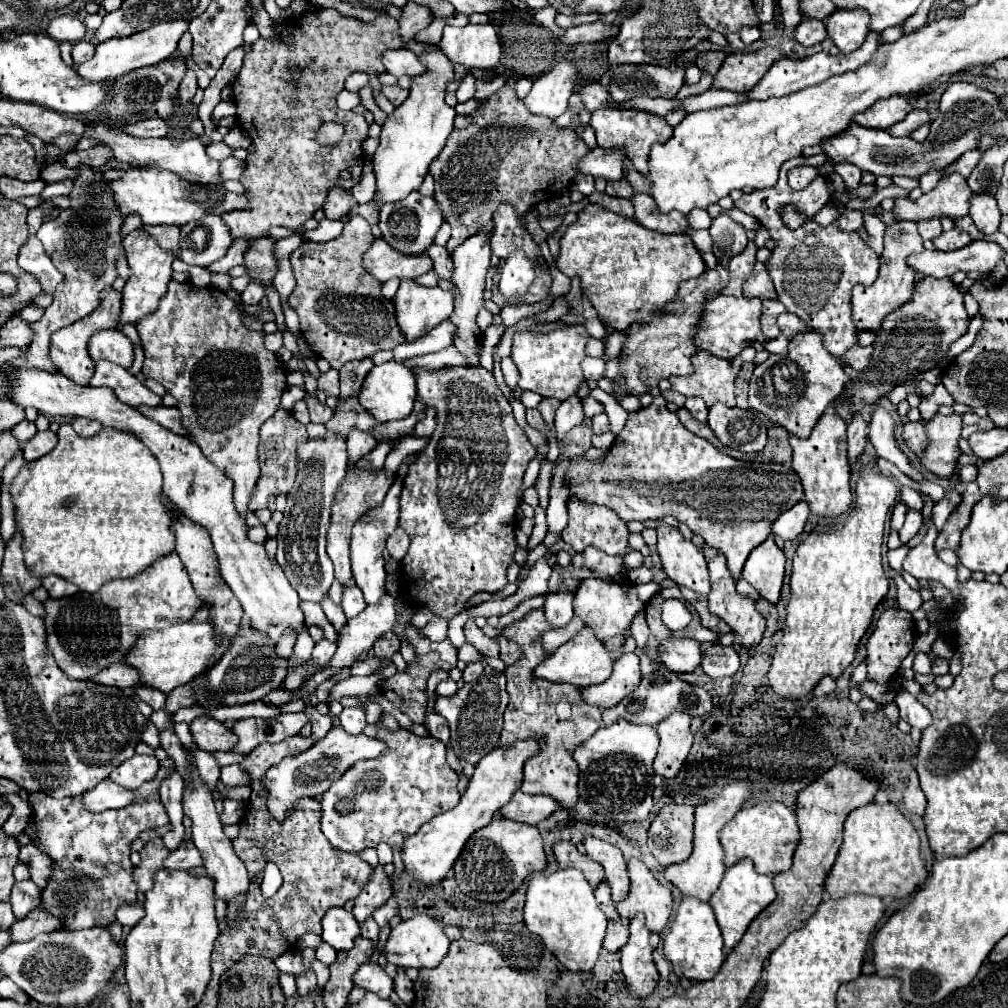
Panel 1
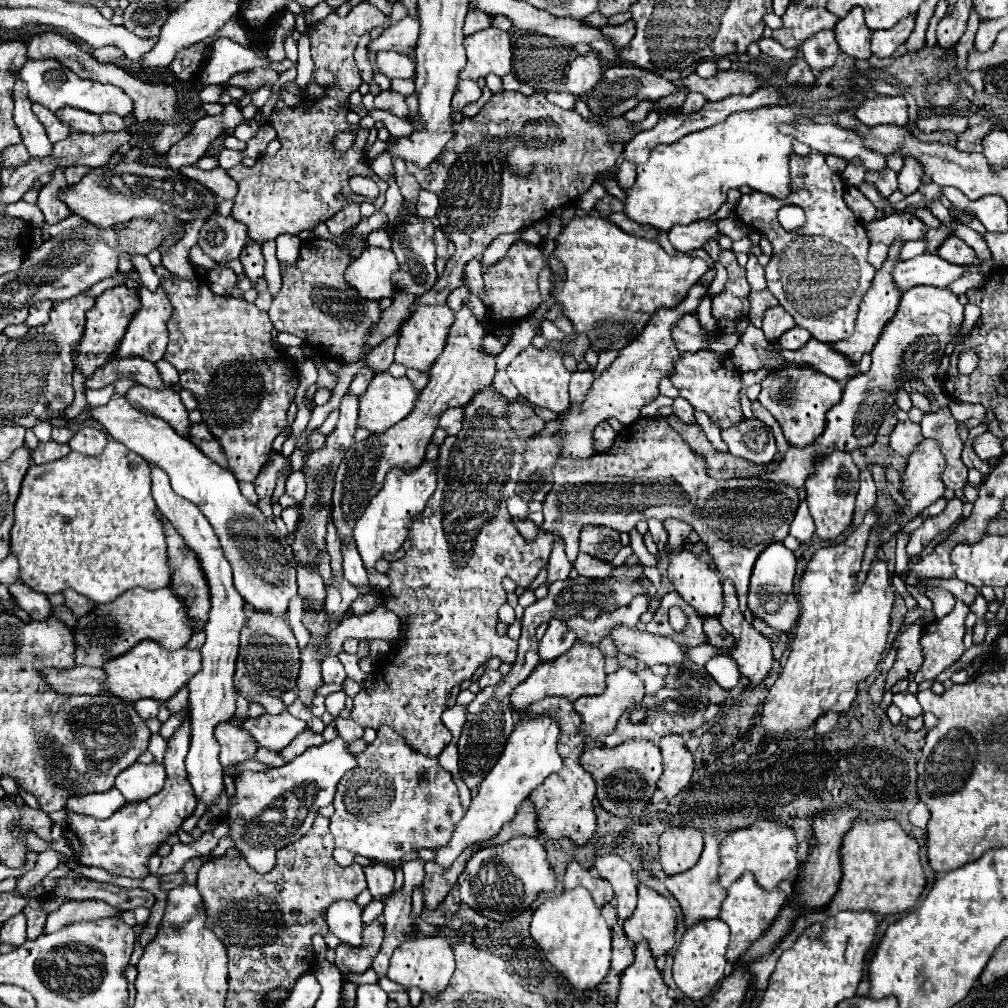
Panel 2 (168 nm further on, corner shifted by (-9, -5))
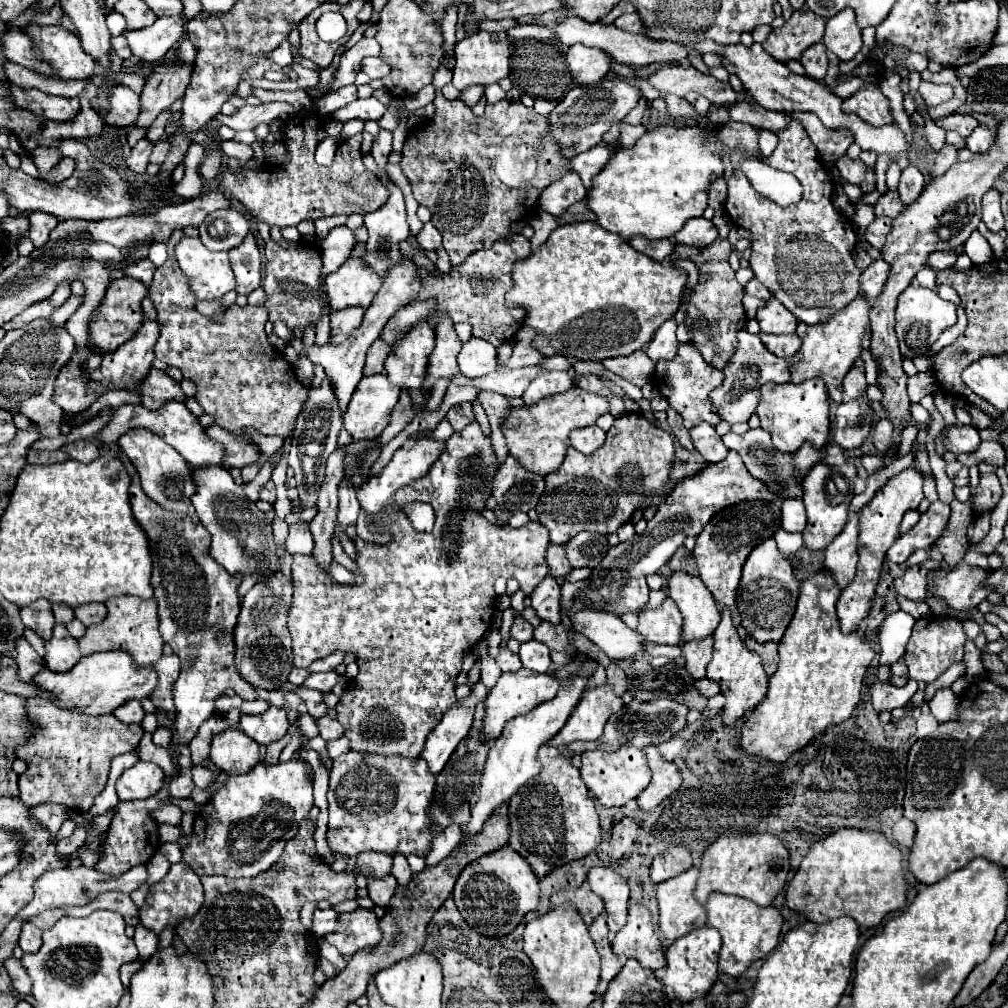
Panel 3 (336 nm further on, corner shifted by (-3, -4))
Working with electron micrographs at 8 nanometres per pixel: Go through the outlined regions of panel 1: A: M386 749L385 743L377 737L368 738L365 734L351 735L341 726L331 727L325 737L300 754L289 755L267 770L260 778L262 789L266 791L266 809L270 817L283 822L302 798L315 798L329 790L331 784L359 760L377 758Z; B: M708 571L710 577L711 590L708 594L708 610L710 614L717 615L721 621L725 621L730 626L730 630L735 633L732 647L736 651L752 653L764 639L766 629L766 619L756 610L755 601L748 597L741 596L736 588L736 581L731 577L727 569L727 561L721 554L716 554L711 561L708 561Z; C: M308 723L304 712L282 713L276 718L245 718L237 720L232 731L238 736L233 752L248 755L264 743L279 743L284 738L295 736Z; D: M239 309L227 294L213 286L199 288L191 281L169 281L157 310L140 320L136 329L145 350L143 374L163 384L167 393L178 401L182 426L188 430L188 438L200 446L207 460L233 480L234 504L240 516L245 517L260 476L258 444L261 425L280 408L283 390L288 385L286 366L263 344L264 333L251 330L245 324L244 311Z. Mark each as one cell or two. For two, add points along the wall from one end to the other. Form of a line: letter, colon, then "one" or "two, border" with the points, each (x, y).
A: one
B: one
C: one
D: one

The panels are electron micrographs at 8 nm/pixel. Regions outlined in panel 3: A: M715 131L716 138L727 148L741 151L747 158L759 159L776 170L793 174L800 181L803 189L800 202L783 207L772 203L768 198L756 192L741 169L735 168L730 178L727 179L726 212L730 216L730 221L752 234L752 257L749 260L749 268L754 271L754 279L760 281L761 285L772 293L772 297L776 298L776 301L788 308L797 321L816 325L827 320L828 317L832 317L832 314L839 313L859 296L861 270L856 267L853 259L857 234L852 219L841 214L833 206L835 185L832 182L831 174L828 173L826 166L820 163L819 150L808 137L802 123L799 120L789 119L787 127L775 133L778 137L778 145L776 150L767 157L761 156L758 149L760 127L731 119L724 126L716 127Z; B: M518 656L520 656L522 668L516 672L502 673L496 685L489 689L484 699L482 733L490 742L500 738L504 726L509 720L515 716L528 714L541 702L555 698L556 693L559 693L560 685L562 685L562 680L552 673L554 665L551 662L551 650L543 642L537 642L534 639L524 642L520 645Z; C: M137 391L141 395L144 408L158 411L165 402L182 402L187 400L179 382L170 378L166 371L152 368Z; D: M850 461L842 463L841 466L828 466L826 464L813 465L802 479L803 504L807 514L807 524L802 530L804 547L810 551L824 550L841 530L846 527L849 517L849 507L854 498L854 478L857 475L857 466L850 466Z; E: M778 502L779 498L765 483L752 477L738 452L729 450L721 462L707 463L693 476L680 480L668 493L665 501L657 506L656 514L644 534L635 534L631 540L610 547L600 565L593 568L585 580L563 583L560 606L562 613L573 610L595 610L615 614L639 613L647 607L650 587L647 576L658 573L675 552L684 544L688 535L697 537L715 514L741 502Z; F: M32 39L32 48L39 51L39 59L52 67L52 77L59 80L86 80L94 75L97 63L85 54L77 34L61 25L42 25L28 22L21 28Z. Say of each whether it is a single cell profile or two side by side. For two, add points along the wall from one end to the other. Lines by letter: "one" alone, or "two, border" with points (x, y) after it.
A: one
B: two, border (522, 667), (535, 673), (551, 671)
C: one
D: one
E: one
F: one

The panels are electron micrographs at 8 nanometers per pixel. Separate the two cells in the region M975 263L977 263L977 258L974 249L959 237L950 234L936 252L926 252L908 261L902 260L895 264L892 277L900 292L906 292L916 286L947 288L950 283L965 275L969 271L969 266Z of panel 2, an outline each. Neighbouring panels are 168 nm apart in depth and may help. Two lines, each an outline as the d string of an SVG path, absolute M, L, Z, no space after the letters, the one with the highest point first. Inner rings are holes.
M950 234L936 252L939 257L950 261L950 263L956 263L957 265L974 265L977 263L976 253L974 249L962 241L954 234Z
M926 252L895 264L892 277L900 292L916 286L947 288L969 271L969 265L957 265L942 259L935 252Z

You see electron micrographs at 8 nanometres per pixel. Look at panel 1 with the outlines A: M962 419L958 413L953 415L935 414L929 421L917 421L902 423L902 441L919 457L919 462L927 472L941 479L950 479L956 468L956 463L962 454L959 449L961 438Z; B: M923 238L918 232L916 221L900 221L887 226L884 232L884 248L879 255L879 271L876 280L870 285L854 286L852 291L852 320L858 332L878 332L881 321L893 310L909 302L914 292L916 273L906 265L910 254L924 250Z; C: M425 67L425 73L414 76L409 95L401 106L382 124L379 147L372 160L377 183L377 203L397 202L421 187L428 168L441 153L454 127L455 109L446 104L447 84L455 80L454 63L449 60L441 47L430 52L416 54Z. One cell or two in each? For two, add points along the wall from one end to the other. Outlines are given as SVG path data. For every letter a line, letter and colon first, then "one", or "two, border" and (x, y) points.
A: two, border (924, 422), (927, 442), (920, 455)
B: one
C: one

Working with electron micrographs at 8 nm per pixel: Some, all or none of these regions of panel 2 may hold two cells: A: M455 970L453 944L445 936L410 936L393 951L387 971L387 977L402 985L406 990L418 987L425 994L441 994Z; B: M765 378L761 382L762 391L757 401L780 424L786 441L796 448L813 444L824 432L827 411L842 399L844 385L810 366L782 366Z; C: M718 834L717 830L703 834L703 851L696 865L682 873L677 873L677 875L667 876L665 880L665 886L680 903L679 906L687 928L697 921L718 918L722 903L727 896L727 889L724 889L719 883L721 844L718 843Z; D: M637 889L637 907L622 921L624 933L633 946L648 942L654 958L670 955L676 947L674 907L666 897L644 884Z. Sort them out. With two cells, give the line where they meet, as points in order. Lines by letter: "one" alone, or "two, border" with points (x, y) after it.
A: one
B: one
C: one
D: one

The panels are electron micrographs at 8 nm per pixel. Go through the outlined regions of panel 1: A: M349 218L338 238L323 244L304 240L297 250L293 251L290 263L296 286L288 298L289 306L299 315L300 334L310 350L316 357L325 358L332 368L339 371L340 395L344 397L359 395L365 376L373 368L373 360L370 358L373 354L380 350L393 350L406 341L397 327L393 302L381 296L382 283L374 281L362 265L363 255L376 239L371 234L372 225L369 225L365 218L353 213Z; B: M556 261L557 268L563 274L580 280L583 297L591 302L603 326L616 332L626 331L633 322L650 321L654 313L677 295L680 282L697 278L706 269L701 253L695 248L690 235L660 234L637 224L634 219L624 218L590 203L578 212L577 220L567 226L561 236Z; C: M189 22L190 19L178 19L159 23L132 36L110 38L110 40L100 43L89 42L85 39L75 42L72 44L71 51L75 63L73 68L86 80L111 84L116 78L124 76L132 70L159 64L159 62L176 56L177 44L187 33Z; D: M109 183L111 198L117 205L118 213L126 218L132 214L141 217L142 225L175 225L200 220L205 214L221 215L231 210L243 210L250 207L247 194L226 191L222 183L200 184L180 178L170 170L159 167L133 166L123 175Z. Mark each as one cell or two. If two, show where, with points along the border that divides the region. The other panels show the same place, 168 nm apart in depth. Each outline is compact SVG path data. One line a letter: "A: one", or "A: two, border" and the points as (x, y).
A: two, border (369, 357), (349, 360), (338, 370)
B: one
C: two, border (96, 43), (94, 54), (88, 59), (75, 64)
D: one

